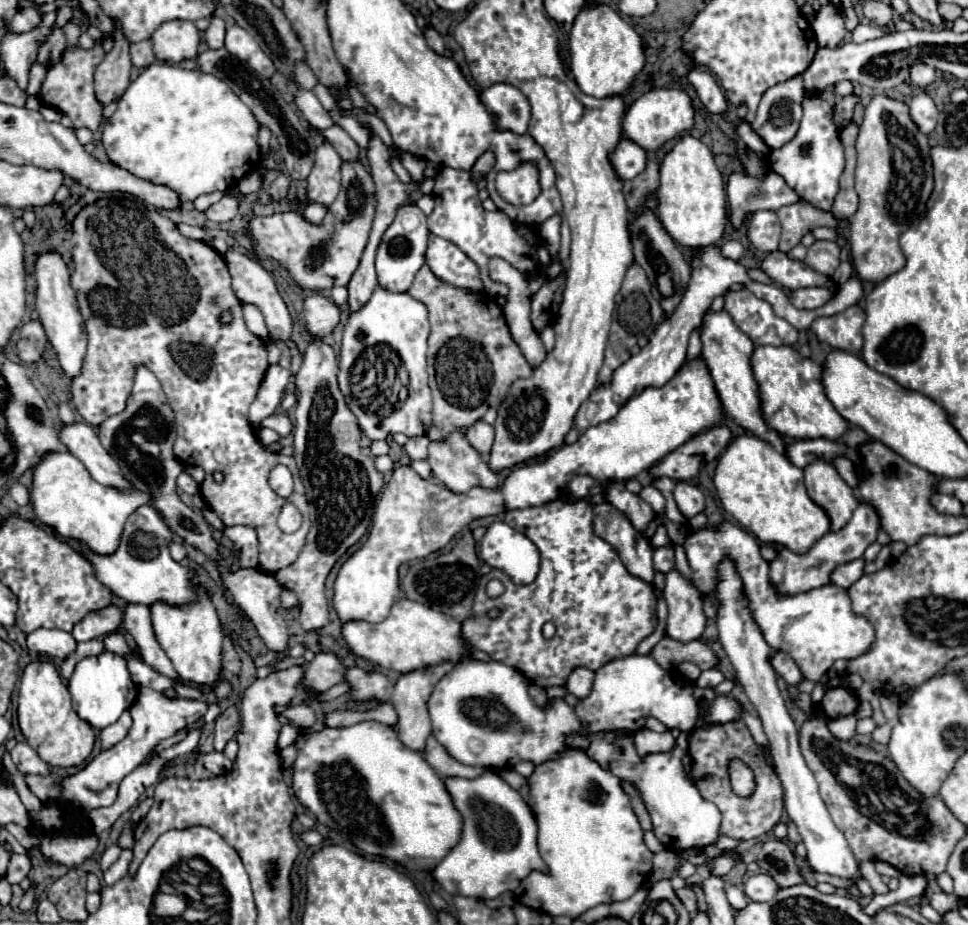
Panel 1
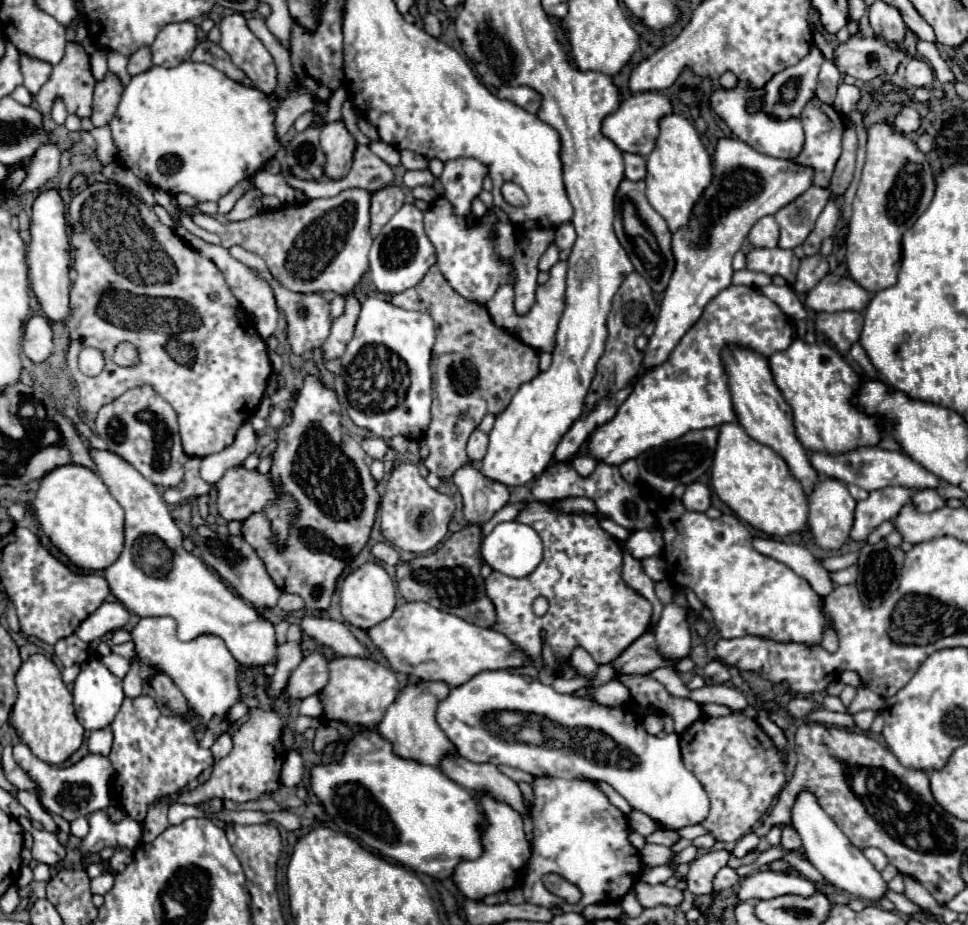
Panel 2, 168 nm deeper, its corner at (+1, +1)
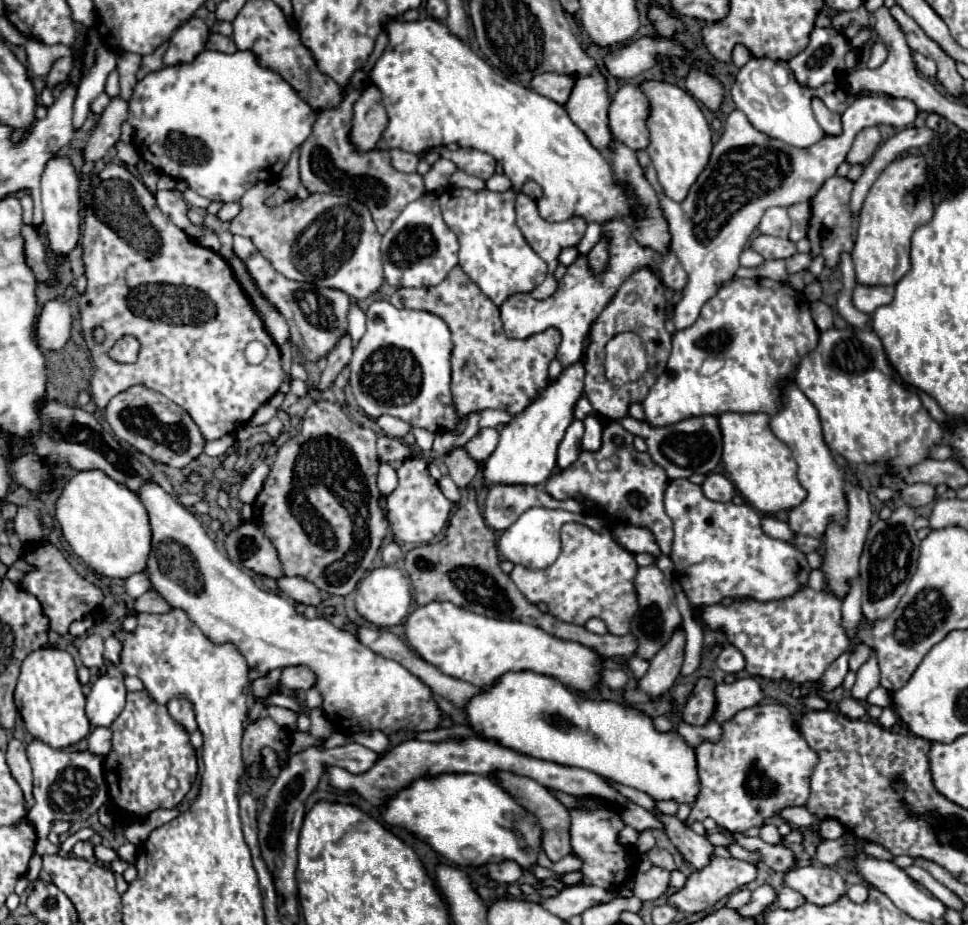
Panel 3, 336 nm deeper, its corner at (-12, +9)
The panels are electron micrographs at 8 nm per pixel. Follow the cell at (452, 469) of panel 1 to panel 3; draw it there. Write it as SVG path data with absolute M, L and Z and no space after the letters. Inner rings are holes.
M493 486L485 500L485 522L493 526L493 530L507 530L525 510L533 506L561 508L577 514L585 512L583 502L573 498L555 500L535 486Z

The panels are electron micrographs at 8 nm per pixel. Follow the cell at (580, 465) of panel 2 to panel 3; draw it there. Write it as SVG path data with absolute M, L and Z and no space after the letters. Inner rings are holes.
M589 414L585 420L585 436L583 436L583 448L585 450L597 450L601 446L601 418L597 414Z

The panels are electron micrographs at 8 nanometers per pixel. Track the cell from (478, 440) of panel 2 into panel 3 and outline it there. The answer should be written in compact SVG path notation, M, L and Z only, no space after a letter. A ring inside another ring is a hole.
M485 428L479 430L463 448L467 450L469 458L473 458L475 462L483 462L485 458L489 458L489 454L493 454L497 442L499 442L499 432L495 428Z

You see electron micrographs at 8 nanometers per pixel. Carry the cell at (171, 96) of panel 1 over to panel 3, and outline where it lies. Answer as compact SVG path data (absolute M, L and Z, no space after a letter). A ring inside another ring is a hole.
M203 50L193 62L189 64L179 64L179 66L165 66L161 70L157 70L157 74L147 74L141 82L137 82L133 98L129 100L129 116L127 122L133 126L135 134L133 134L133 146L137 148L137 152L141 154L143 160L151 162L161 174L171 176L175 180L183 180L187 182L187 186L191 190L195 190L197 194L209 198L209 200L217 200L217 202L239 202L241 196L255 186L257 182L277 182L281 170L287 166L291 154L295 148L299 148L311 134L313 122L317 120L317 112L295 92L295 88L283 80L277 72L263 68L255 54L249 50L237 50L233 54L225 54L225 52L213 52L213 50Z

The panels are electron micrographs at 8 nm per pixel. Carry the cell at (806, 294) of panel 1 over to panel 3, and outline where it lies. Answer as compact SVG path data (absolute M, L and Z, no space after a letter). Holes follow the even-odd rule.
M855 286L853 292L853 304L857 310L865 312L865 314L873 314L877 308L889 304L893 300L895 294L895 286Z

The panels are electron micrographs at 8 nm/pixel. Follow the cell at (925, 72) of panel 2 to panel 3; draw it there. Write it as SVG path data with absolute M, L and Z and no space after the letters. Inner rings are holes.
M915 52L913 60L915 60L915 66L917 66L919 74L923 74L925 78L933 78L937 74L937 66L935 66L935 62L931 58L925 58L923 54Z

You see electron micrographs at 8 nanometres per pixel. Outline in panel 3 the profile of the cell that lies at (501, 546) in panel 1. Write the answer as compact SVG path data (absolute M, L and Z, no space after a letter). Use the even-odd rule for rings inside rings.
M529 508L525 514L521 514L521 518L511 524L501 540L499 540L499 552L505 560L513 562L513 564L521 564L527 568L547 568L551 566L559 552L561 552L561 544L559 544L559 528L565 522L577 522L583 524L587 528L591 528L593 532L607 532L609 530L609 520L603 514L573 514L573 512L565 512L565 510L547 510L547 508Z

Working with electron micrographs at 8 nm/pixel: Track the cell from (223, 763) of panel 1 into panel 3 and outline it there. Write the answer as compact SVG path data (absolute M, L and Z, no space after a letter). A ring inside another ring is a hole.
M145 690L127 692L127 704L109 728L113 732L113 746L105 756L103 766L111 806L137 820L147 818L159 808L175 808L185 798L197 776L197 758L193 746L189 744L189 734L181 730L181 726L169 718L167 708L155 704ZM169 776L177 778L177 790L169 790L165 786Z

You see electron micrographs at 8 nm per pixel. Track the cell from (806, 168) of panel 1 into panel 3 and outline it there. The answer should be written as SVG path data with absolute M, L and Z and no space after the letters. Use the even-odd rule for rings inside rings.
M813 98L811 104L813 104L813 114L819 126L825 130L825 134L841 134L841 116L829 112L819 98Z

